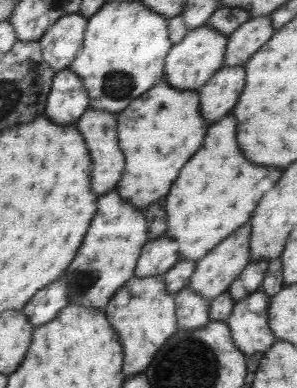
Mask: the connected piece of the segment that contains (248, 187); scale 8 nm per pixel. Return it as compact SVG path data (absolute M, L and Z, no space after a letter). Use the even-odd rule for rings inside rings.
M223 117L207 129L201 149L183 165L181 175L165 197L165 236L177 241L180 259L198 261L245 225L263 193L275 187L281 171L251 165L235 141L233 117Z

